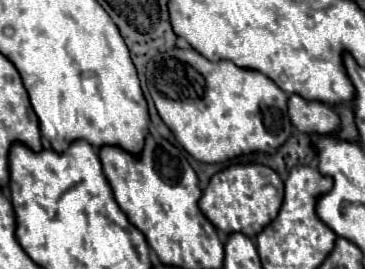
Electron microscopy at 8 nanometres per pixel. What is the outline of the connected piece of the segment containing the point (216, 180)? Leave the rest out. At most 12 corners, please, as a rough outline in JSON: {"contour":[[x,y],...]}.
{"contour":[[256,162],[214,174],[200,210],[222,232],[256,236],[284,198]]}

